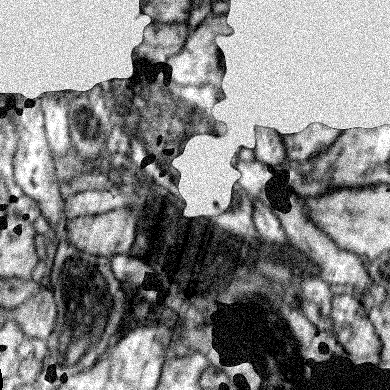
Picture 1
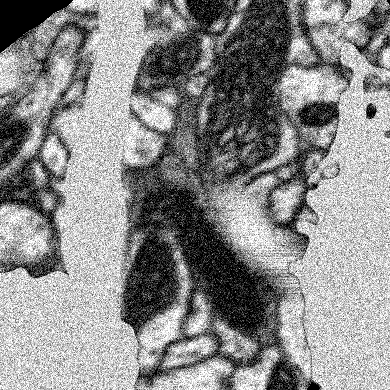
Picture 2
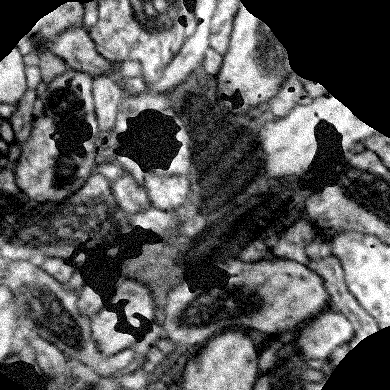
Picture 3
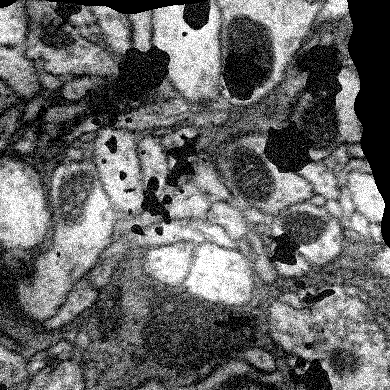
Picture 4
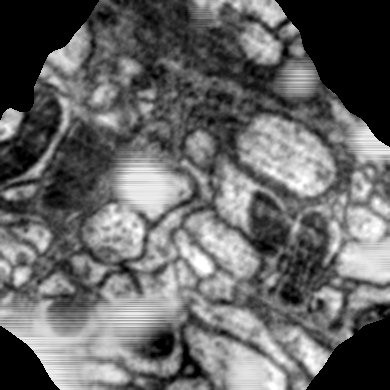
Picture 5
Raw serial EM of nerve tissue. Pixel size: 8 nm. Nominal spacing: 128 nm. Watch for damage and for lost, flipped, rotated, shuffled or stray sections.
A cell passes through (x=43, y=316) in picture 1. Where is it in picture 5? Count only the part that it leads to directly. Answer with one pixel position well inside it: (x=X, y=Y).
(x=371, y=229)

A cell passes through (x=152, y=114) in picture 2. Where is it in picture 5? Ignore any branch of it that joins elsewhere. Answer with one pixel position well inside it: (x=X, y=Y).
(x=205, y=265)

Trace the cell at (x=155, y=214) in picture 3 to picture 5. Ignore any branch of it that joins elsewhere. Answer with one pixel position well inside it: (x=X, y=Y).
(x=162, y=288)

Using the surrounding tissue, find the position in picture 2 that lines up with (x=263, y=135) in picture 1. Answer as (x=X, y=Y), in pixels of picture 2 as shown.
(x=297, y=186)

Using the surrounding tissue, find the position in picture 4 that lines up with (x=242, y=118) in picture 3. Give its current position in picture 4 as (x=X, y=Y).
(x=200, y=362)

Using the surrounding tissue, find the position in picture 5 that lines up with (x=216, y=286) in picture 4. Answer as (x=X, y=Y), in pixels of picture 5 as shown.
(x=92, y=220)

